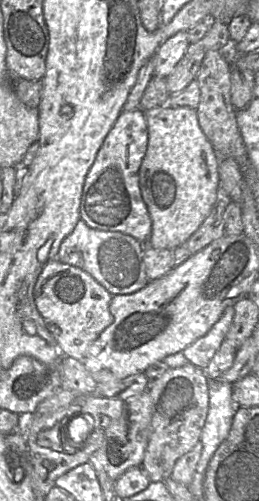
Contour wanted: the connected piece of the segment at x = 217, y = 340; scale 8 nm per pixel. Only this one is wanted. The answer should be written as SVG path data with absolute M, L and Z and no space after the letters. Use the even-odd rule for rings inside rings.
M234 305L227 307L210 331L183 351L183 355L190 363L203 370L207 368L215 353L226 340L234 313Z

